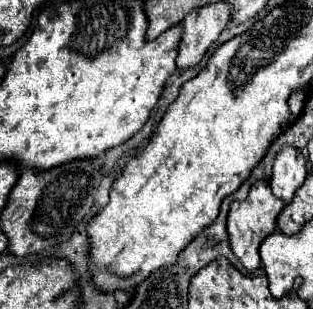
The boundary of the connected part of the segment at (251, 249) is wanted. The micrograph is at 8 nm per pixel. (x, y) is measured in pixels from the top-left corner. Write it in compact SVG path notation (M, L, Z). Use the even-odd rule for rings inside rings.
M257 180L257 182L251 186L249 196L247 196L243 202L235 200L235 202L231 204L231 210L229 210L229 216L227 216L229 242L231 242L231 248L233 248L235 256L243 262L243 266L245 266L247 270L259 268L259 264L261 264L261 262L259 262L259 246L261 246L261 242L277 228L275 218L277 218L277 214L283 210L283 206L285 206L285 204L283 204L277 196L273 196L271 186L269 186L269 182L265 182L265 180Z

